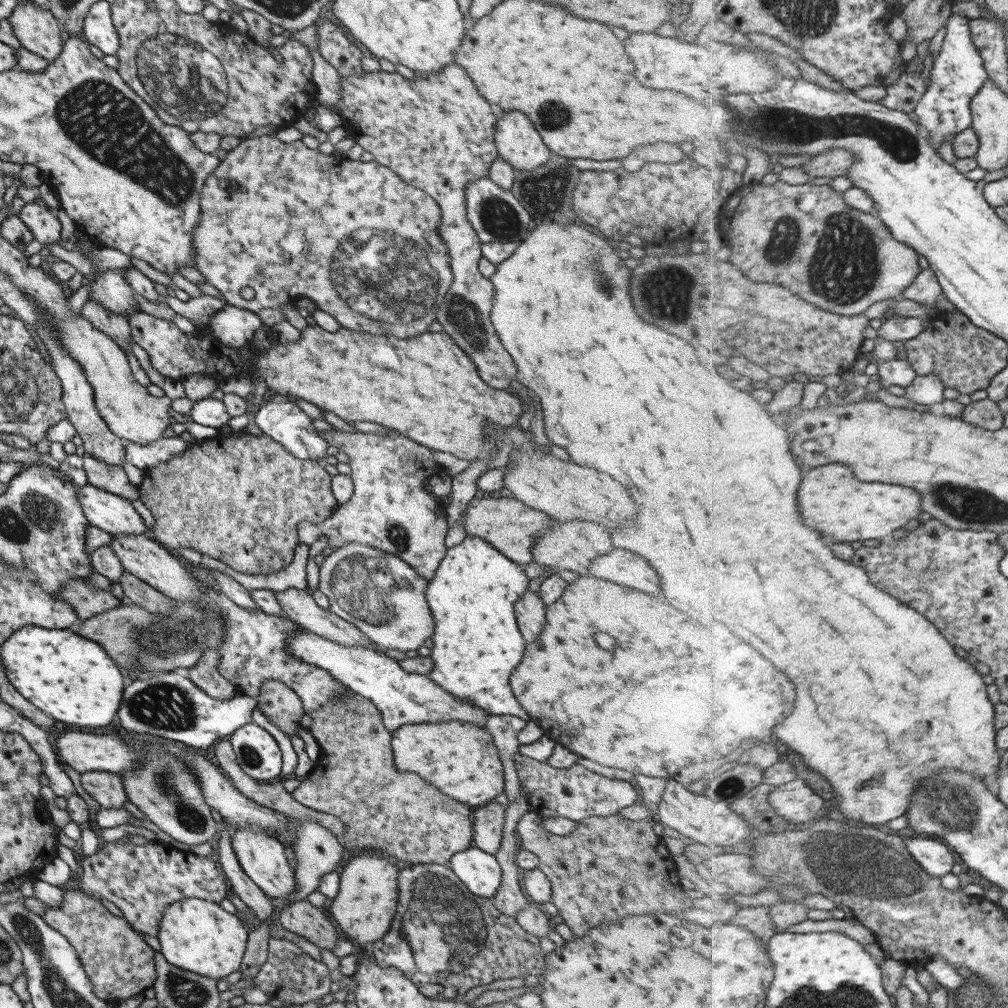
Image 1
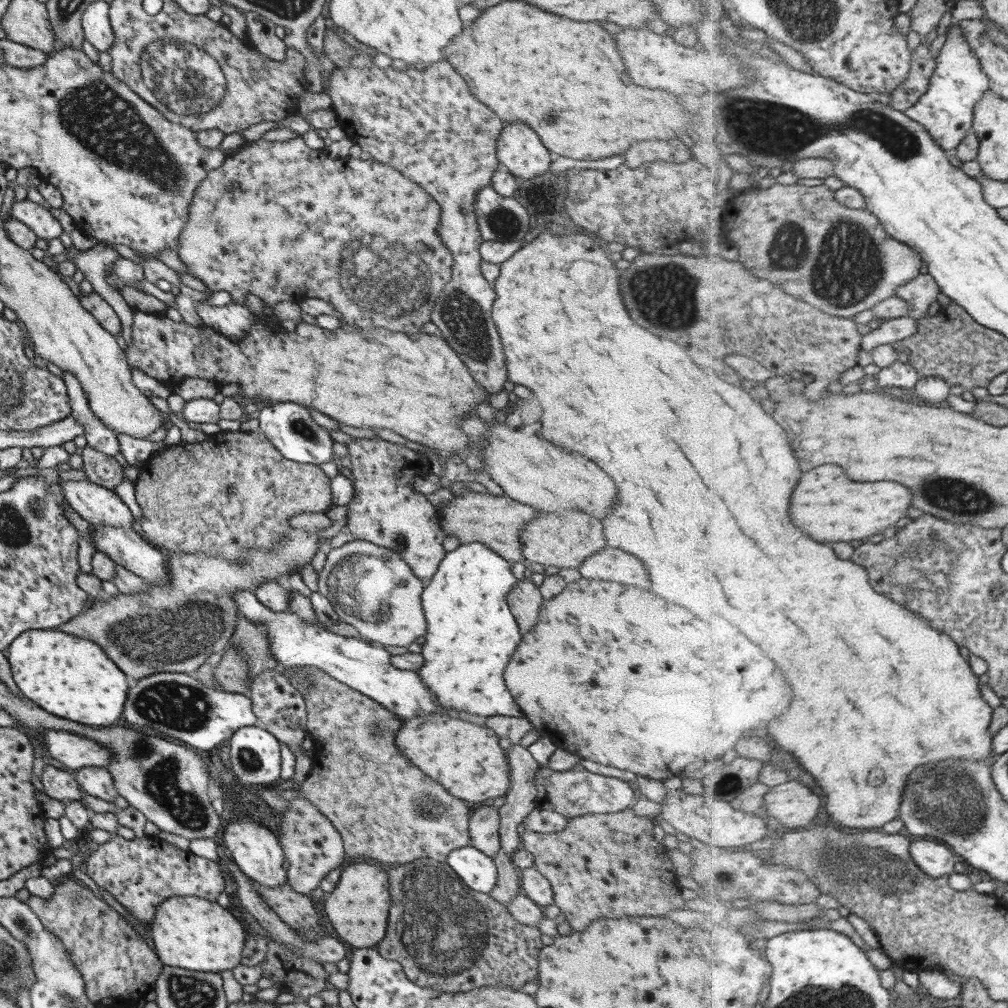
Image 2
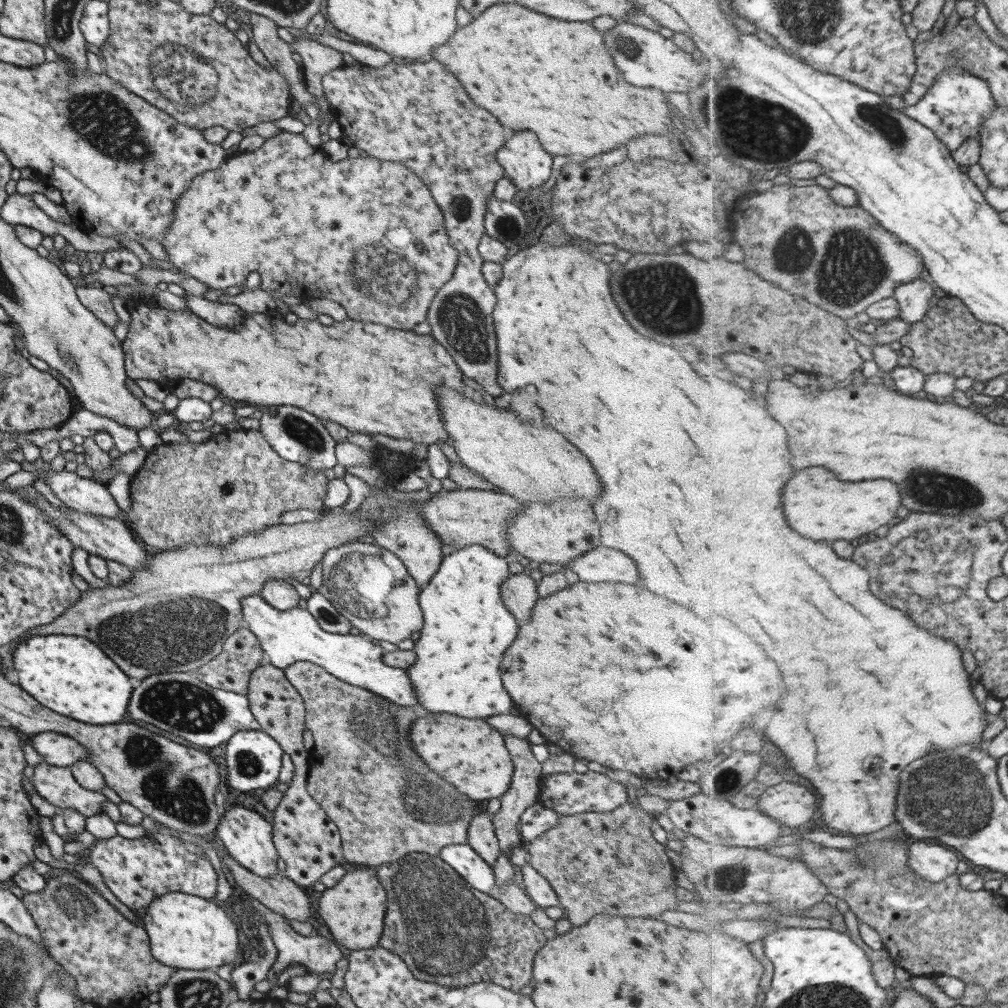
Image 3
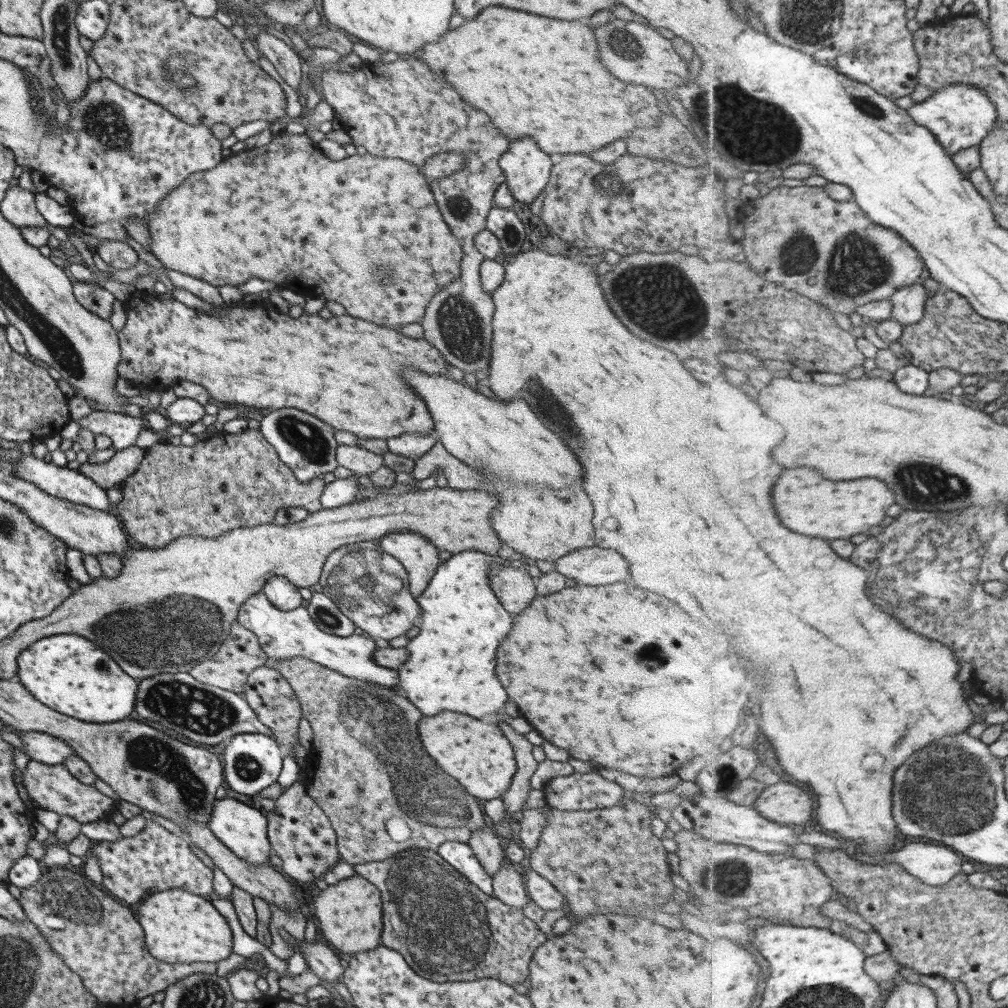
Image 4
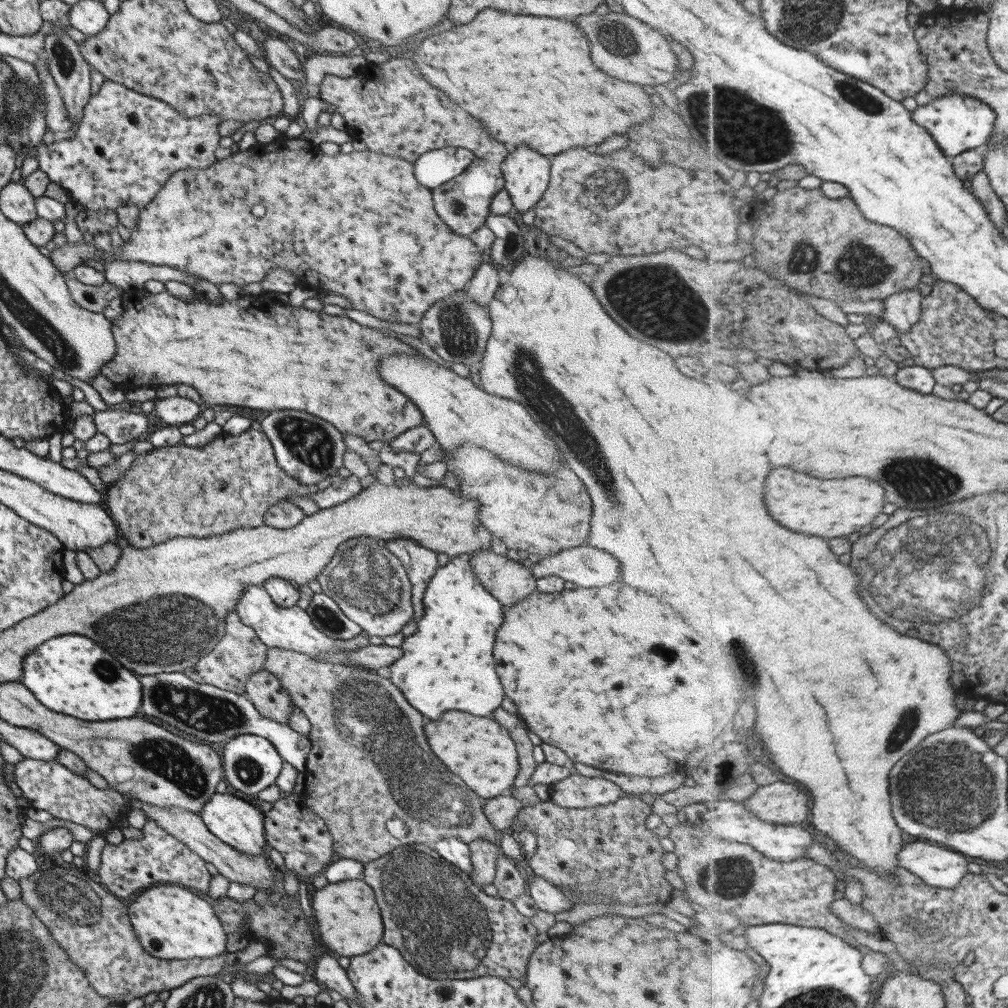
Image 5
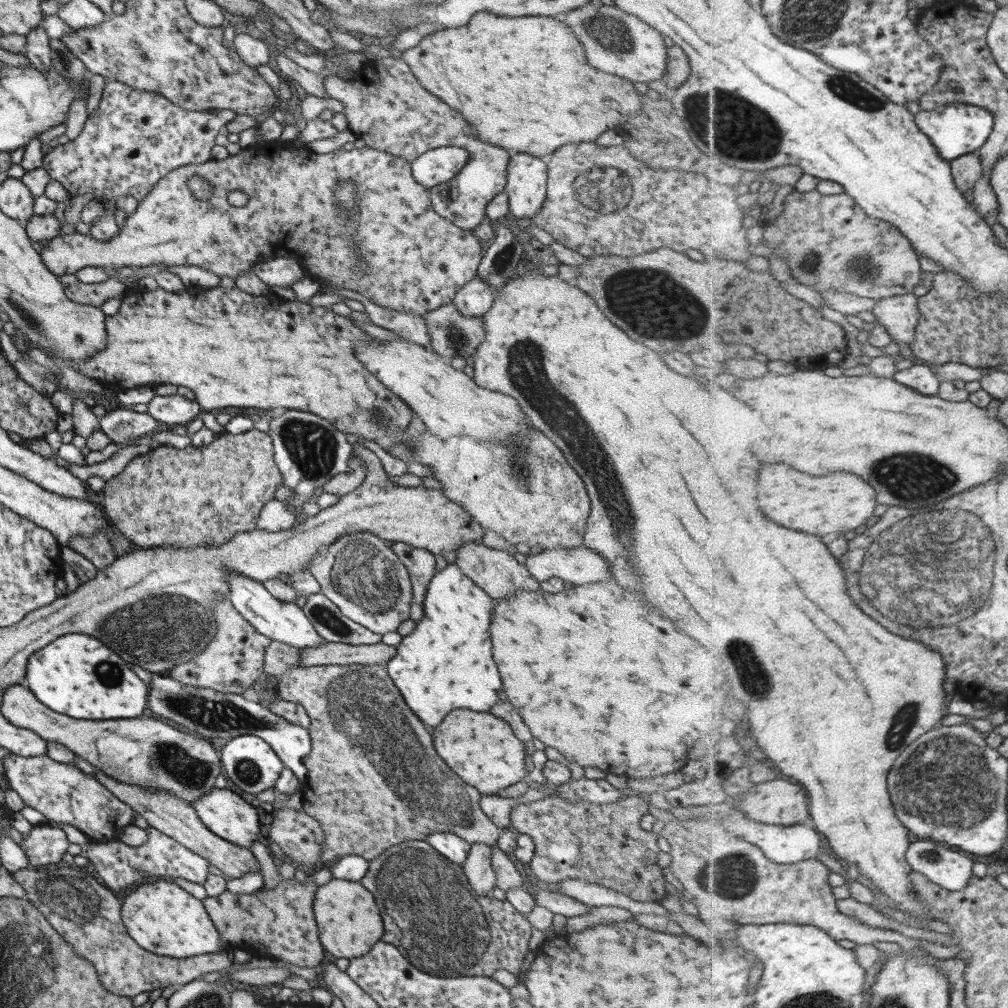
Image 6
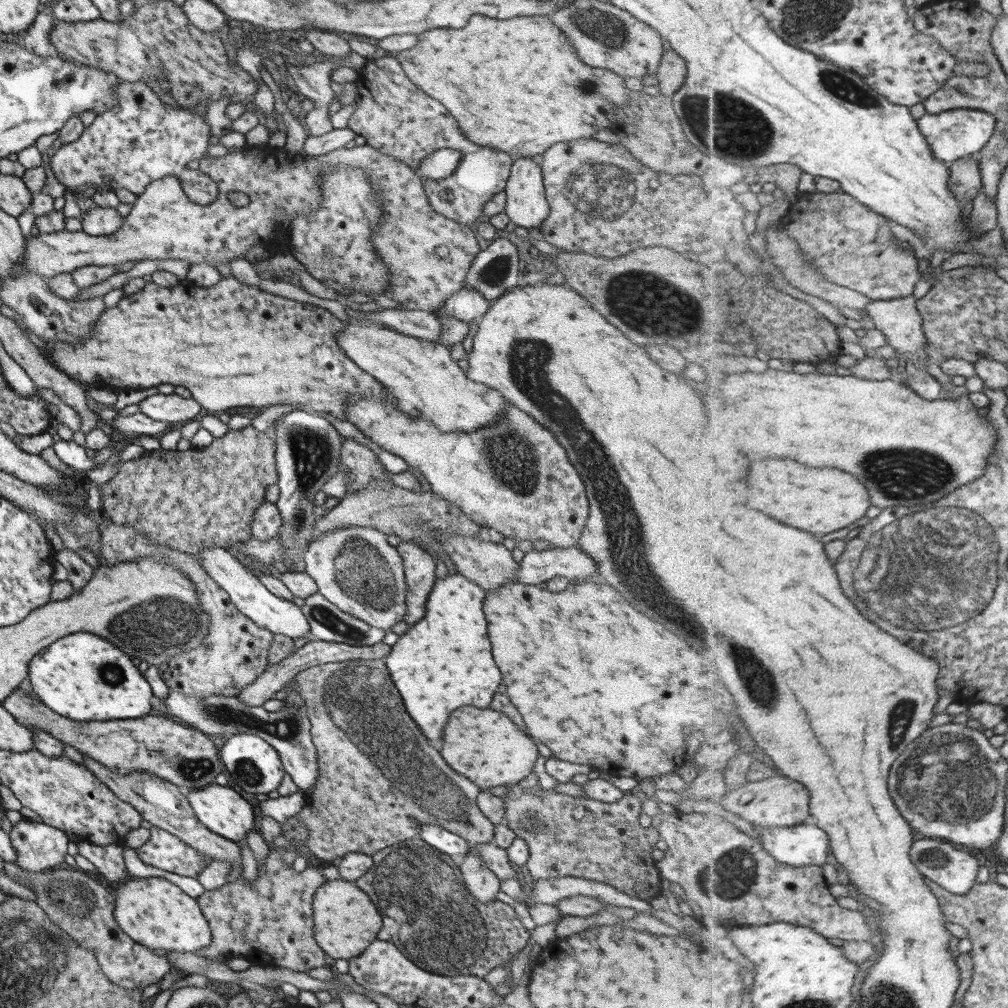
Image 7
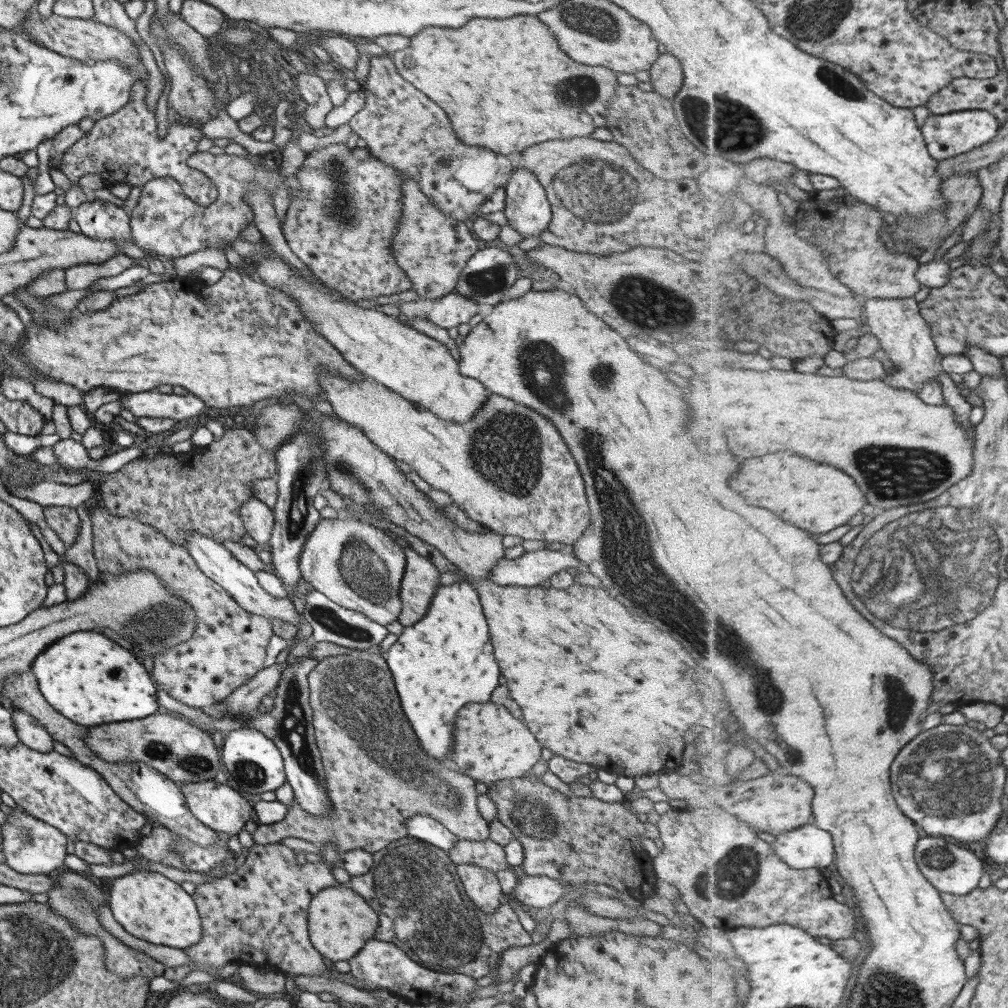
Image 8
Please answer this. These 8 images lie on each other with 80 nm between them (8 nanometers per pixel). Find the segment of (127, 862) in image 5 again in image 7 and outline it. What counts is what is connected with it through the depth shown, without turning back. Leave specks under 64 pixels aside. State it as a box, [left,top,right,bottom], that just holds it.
[75,826,209,885]

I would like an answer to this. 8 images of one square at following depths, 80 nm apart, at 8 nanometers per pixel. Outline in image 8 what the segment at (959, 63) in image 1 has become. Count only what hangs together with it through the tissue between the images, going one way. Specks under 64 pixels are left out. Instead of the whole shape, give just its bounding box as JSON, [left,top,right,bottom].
[921,110,1002,161]

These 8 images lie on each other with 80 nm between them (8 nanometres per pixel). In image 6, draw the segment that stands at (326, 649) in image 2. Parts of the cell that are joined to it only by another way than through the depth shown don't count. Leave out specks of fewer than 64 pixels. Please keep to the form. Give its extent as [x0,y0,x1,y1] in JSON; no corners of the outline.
[223,571,326,650]

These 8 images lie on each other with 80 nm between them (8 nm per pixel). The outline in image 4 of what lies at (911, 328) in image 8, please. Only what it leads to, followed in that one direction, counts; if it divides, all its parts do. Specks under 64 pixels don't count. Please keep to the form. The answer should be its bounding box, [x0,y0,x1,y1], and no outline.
[891,282,927,326]

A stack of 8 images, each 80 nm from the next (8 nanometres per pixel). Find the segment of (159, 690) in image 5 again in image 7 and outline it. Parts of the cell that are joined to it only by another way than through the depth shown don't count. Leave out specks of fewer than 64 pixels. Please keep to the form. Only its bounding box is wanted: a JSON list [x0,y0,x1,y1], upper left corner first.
[154,688,318,798]

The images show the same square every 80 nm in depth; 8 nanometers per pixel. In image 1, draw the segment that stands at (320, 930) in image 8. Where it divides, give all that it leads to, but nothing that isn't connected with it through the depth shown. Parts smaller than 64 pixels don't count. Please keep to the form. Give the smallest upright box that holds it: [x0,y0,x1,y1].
[324,851,398,950]

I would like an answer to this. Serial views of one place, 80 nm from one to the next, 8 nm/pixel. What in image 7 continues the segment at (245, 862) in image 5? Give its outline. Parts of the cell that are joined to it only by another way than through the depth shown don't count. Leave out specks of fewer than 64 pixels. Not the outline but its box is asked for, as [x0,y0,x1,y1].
[81,754,241,866]

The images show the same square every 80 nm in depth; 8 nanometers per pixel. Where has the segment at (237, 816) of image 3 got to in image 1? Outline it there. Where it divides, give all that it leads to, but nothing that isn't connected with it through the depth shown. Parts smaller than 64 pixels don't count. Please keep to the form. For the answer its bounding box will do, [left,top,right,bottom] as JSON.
[231,831,294,899]

